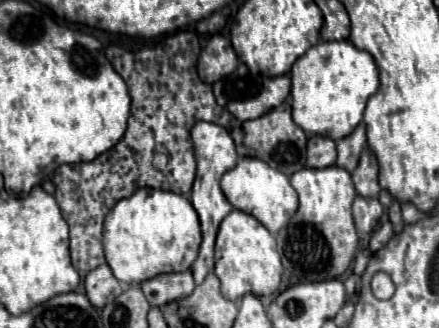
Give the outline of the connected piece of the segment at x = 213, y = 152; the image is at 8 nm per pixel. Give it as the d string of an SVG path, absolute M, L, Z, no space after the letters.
M198 121L196 125L193 125L190 135L194 146L196 165L198 165L192 193L190 193L190 203L194 205L194 209L200 217L200 225L202 225L202 245L198 251L198 259L192 265L192 273L194 273L196 285L200 285L204 281L204 277L214 269L214 241L218 235L218 227L220 227L222 219L232 211L232 205L228 203L228 199L224 197L224 193L220 189L220 179L226 171L230 171L236 165L236 149L234 149L234 141L228 135L228 131L216 123Z

